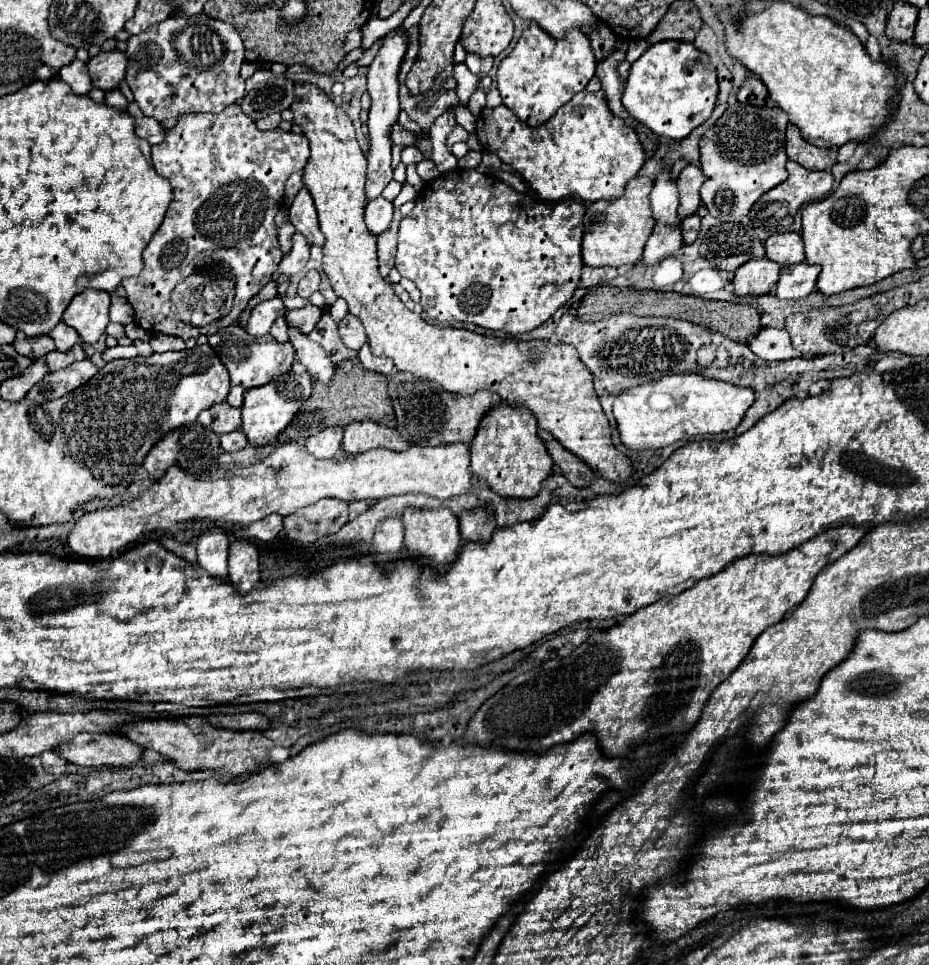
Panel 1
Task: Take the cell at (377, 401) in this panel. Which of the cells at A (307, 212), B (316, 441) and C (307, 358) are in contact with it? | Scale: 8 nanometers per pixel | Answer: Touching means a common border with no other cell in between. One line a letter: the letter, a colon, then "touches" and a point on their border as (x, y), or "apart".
A: apart
B: touches (324, 429)
C: touches (332, 378)

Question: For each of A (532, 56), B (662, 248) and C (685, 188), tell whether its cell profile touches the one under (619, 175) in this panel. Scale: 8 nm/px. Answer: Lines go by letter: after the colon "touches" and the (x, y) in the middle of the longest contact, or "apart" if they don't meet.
A: touches (547, 120)
B: apart
C: apart

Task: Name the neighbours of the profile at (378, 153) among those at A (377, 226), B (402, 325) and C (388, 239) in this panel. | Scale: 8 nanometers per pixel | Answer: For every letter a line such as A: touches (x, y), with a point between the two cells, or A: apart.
A: touches (375, 198)
B: touches (365, 178)
C: apart

